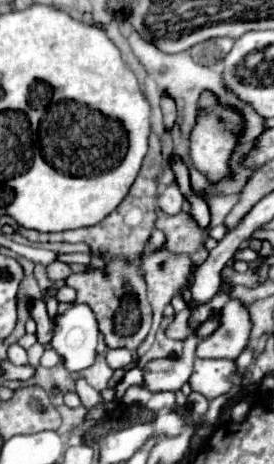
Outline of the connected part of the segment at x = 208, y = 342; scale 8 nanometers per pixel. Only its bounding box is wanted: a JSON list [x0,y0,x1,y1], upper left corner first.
[197,299,253,361]

